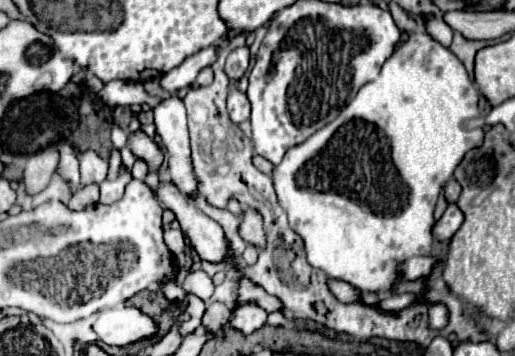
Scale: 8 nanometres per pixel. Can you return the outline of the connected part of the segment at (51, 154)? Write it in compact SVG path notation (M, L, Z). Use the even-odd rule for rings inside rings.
M48 147L28 159L24 167L24 185L30 195L42 191L50 183L52 175L56 173L58 161L60 161L60 153L56 147Z

